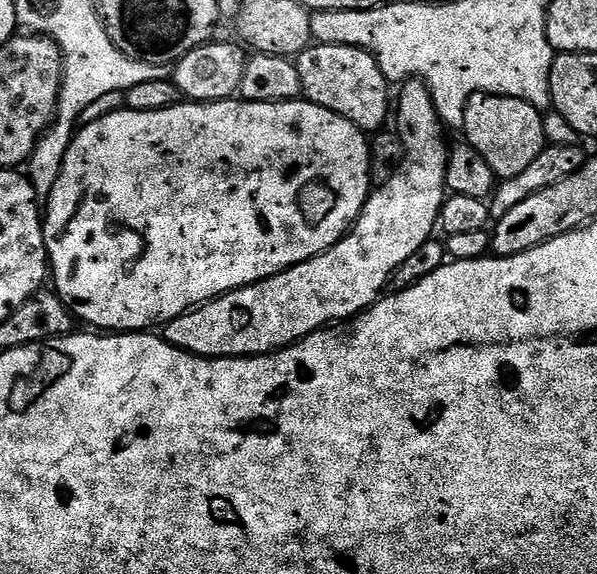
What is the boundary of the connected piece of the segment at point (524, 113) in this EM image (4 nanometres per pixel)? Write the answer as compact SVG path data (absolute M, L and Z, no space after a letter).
M476 92L467 102L463 135L475 150L479 150L479 154L483 154L498 181L515 178L515 174L527 170L527 166L531 166L531 162L535 162L535 158L539 158L547 146L545 122L534 104L519 98L491 96L483 92Z

